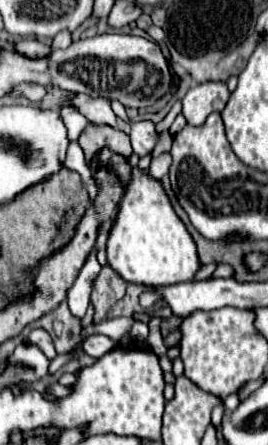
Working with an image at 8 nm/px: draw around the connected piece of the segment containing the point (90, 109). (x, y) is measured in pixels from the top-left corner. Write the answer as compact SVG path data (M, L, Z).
M80 93L80 95L74 95L72 99L68 99L64 105L74 105L88 119L88 123L92 123L92 125L110 125L110 127L114 127L116 121L118 121L118 117L114 115L110 103L104 101L104 97L94 99L94 97L88 97L88 95Z

